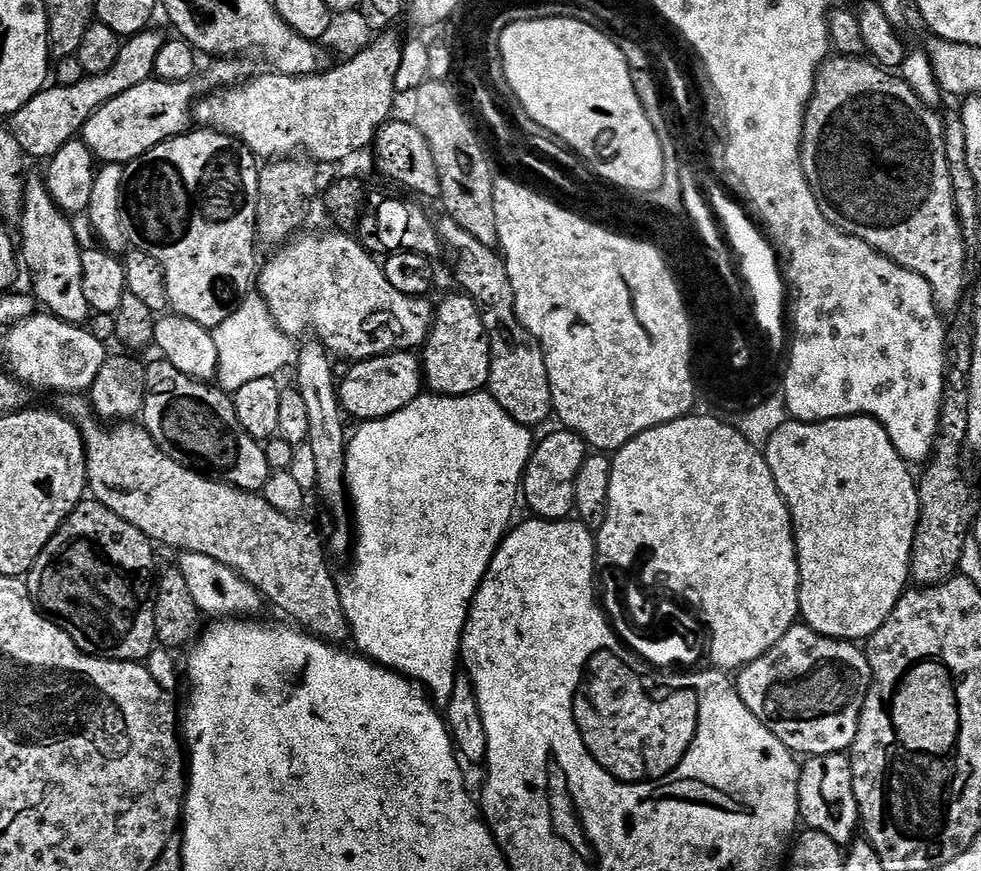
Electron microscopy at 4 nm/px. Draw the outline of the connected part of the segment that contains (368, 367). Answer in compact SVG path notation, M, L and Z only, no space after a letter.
M415 351L387 352L369 360L358 360L338 384L340 407L356 422L381 420L417 400L425 391L422 360Z

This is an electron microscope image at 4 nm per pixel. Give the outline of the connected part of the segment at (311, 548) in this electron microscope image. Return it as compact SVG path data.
M76 398L73 400L76 400L76 401L74 401L73 404L70 405L68 409L66 409L66 412L67 412L67 415L69 417L71 417L71 419L76 421L76 423L80 429L80 433L82 433L84 435L84 449L86 450L86 458L88 459L88 487L87 487L87 491L90 493L91 499L97 500L97 502L99 504L101 504L102 506L106 506L110 510L114 510L114 514L118 514L118 518L122 518L126 522L130 522L130 526L134 526L138 530L142 530L142 534L146 534L148 536L148 539L155 542L157 545L165 544L165 546L168 548L176 548L175 550L183 550L185 552L197 552L198 554L206 554L206 555L209 555L210 558L217 559L218 562L224 563L226 567L229 567L230 570L232 570L232 571L236 572L238 575L240 575L241 579L248 582L250 584L250 586L252 586L256 589L259 589L261 595L263 596L263 599L265 601L267 601L267 603L269 605L270 605L270 603L272 603L274 607L281 608L281 610L284 611L286 615L293 616L293 618L296 619L298 623L300 623L297 625L299 625L299 627L301 629L303 629L303 631L307 632L309 637L312 637L312 638L315 638L318 640L323 640L332 646L343 645L343 643L342 643L343 640L346 638L349 639L350 633L348 630L348 623L346 622L346 614L342 610L342 598L340 597L340 586L339 586L337 577L335 575L332 577L332 572L330 569L328 569L328 560L326 557L324 557L324 548L325 548L325 552L326 552L326 544L325 544L325 541L324 541L324 544L322 541L320 541L320 536L318 533L316 533L316 528L314 525L307 524L306 521L300 520L300 519L304 519L304 518L297 518L296 516L287 516L287 514L285 514L285 512L279 512L278 510L274 510L274 506L270 506L270 502L266 502L264 500L263 495L257 494L255 492L244 492L241 488L234 488L230 484L221 484L219 479L213 478L211 475L208 475L208 474L205 474L202 472L198 472L198 471L196 471L195 468L188 467L187 464L178 463L174 458L170 458L168 455L166 455L163 452L163 450L161 450L156 445L156 443L154 442L154 438L152 437L152 435L150 435L148 433L147 428L141 426L139 423L136 423L136 422L116 422L116 423L113 423L111 425L111 427L105 426L94 415L92 409L90 407L89 401L87 399Z

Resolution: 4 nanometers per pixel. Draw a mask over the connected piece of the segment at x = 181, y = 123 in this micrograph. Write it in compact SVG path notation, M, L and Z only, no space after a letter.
M153 78L126 90L126 94L118 94L118 98L106 102L106 106L102 106L88 119L82 133L84 145L90 149L92 155L96 157L101 165L126 165L134 158L146 154L146 150L158 146L164 140L173 140L175 136L184 135L185 132L189 131L194 120L194 105L198 99L196 83L195 79L183 80L182 82L166 82Z

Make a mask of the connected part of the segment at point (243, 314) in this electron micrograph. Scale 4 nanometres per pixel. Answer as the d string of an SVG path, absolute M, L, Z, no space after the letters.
M249 294L244 301L212 332L215 345L218 346L218 366L216 380L220 391L234 394L246 386L246 382L255 382L257 378L276 378L284 367L294 360L294 340L274 322L266 302L259 294Z

